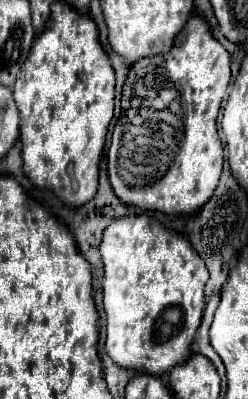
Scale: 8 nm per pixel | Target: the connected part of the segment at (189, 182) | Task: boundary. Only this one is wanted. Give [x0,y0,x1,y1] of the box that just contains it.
[107,16,229,216]

